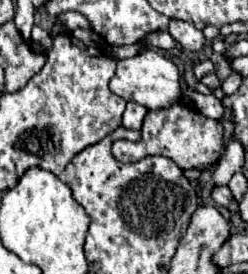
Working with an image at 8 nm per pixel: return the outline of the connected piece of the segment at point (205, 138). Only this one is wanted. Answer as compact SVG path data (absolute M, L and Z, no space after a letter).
M178 100L170 108L148 112L142 126L142 138L138 142L128 140L114 142L112 154L120 162L138 162L146 156L160 154L174 160L182 170L186 168L206 170L224 156L224 126L220 120L204 118L190 102Z

